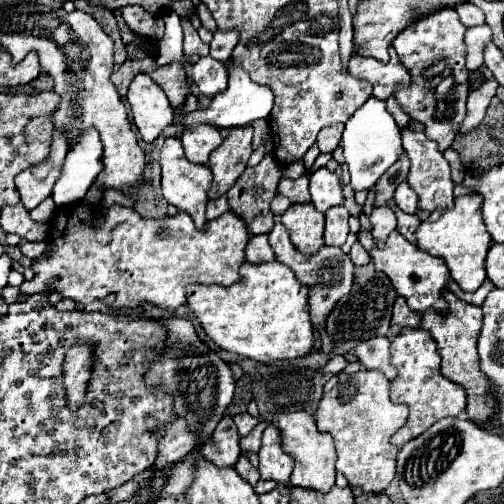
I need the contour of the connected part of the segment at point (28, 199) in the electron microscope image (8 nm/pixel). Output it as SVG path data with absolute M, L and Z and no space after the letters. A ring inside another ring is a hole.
M55 129L49 157L45 161L41 161L39 165L33 165L33 167L21 171L15 177L15 185L17 185L17 191L21 193L21 201L29 211L35 209L43 199L47 199L51 195L53 185L61 175L61 165L67 155L67 149L69 149L69 145L65 141L65 131Z

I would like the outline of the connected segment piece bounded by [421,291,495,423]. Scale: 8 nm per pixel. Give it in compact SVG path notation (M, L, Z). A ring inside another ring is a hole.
M451 291L445 293L445 299L449 305L447 313L437 313L435 309L425 311L423 319L421 319L421 327L425 331L429 331L433 335L433 339L437 341L443 377L447 377L449 381L453 381L465 389L465 393L467 393L467 409L465 411L469 415L469 419L475 423L483 423L491 415L495 415L495 399L489 395L489 381L481 373L479 357L477 357L477 337L479 337L479 331L483 325L481 307L469 305L469 303L457 299Z

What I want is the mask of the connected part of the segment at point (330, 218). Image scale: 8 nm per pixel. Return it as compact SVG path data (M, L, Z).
M343 205L333 207L325 213L325 245L337 245L341 247L349 235L349 225L347 225L349 213Z

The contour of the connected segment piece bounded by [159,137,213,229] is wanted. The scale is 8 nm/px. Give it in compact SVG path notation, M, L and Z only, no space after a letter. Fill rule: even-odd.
M169 137L165 139L165 145L161 149L161 171L163 171L163 183L161 183L161 189L163 189L163 197L167 199L167 203L175 205L179 211L183 213L189 213L193 219L195 219L195 225L199 229L205 229L205 223L207 223L207 217L205 217L205 207L207 207L207 191L211 187L211 171L207 165L195 165L195 163L189 163L187 157L183 155L183 145L177 137Z

